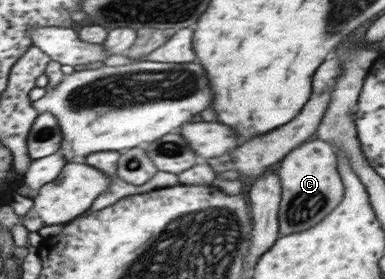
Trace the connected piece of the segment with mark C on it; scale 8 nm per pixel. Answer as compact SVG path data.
M311 140L291 149L279 161L277 176L281 183L279 232L293 234L315 226L325 214L333 211L343 198L339 170L335 170L335 148L329 141Z

